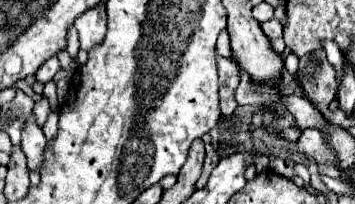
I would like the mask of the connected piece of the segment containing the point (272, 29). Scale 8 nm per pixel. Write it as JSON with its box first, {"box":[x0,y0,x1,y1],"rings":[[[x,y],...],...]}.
{"box":[260,18,282,40],"rings":[[[272,18],[272,20],[268,20],[268,22],[264,22],[264,24],[260,24],[262,26],[262,30],[266,32],[266,36],[272,40],[272,38],[282,38],[282,24],[276,20],[276,18]]]}

